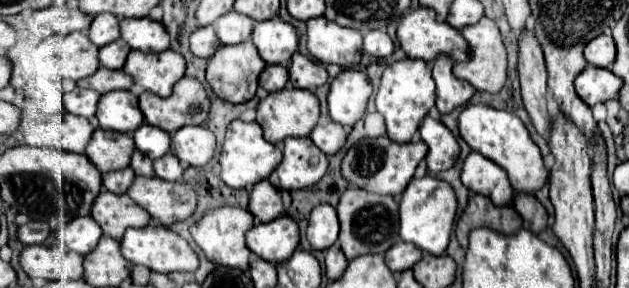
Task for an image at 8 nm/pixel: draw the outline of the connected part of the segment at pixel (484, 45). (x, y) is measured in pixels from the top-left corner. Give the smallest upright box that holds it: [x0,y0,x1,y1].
[454,17,506,93]

